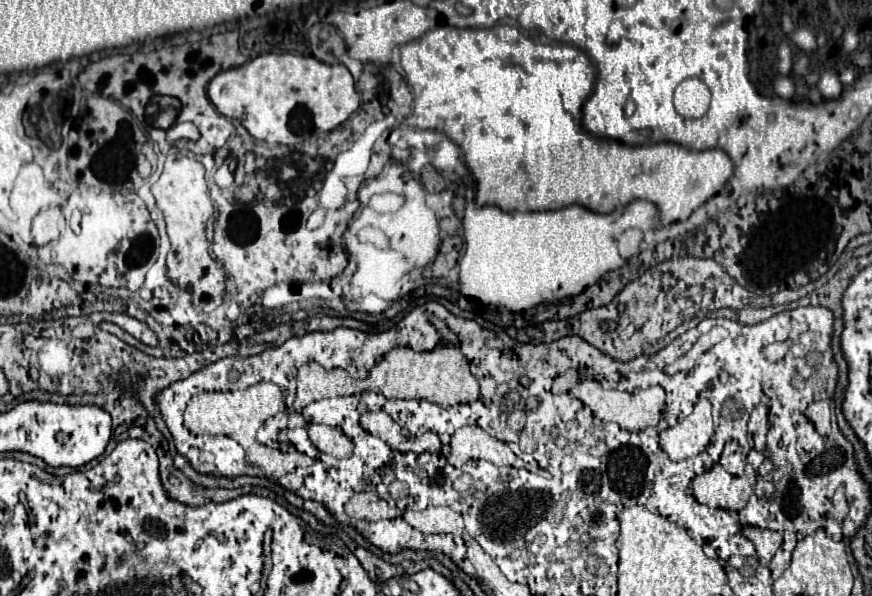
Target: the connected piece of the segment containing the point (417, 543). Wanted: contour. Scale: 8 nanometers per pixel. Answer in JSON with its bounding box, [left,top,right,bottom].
[365,519,421,553]

